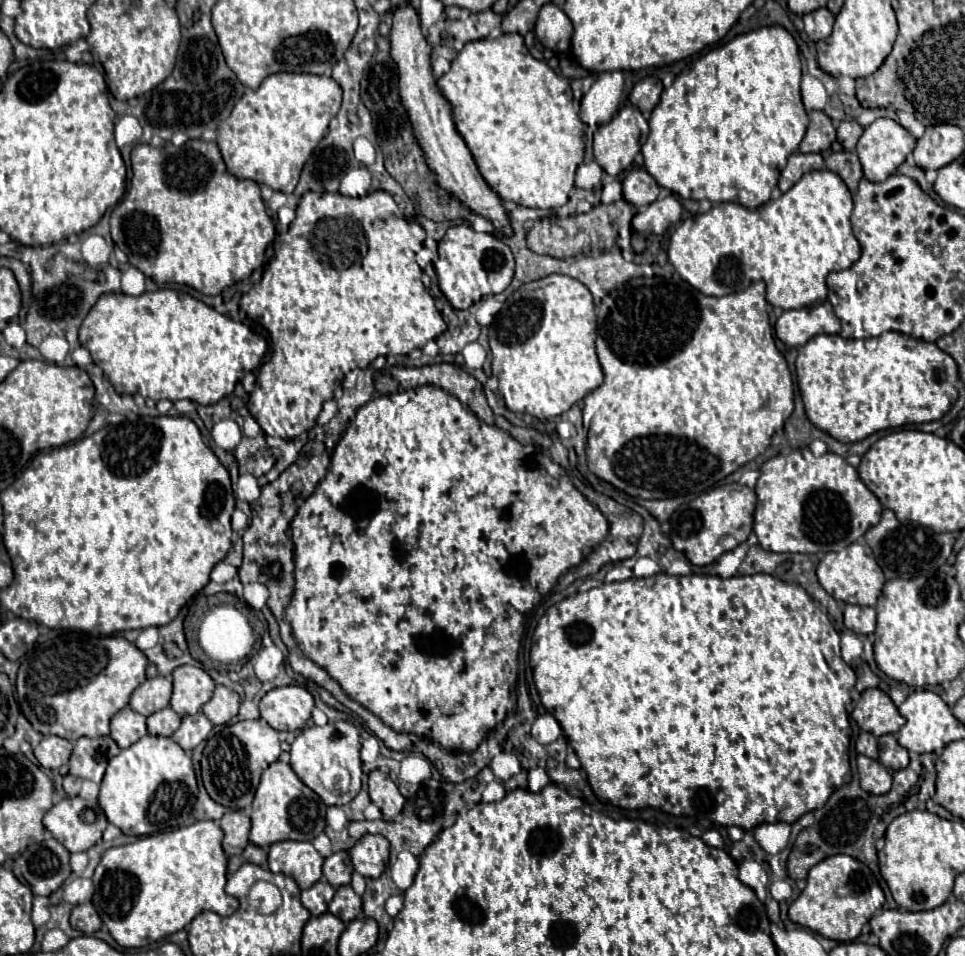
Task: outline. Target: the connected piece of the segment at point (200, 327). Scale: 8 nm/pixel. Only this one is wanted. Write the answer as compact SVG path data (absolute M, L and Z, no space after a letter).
M172 288L144 292L140 296L128 296L122 292L100 296L100 300L84 318L78 340L84 348L88 348L92 360L104 370L104 376L118 394L139 393L156 402L162 398L188 398L206 406L216 404L230 394L244 372L254 370L269 349L266 339L242 322L236 322L230 316L224 316L196 300L194 296Z

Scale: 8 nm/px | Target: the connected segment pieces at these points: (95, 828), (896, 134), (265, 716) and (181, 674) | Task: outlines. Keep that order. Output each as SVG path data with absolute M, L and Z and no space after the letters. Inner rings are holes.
M74 796L54 804L44 816L44 826L70 852L86 852L102 840L108 818L98 802Z
M890 118L874 120L858 142L858 158L864 176L870 182L882 182L898 170L906 156L914 150L916 140L898 122Z
M302 686L270 690L260 700L260 718L274 730L298 730L310 720L314 708L312 694Z
M178 666L174 670L174 692L170 708L178 716L196 714L212 698L216 682L198 666Z

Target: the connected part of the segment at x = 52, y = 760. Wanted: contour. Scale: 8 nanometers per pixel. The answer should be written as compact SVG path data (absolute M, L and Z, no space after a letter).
M46 736L36 746L34 756L36 756L36 760L40 762L42 768L56 770L62 764L68 764L68 758L72 754L72 748L74 748L74 744L70 740L64 740L60 736Z

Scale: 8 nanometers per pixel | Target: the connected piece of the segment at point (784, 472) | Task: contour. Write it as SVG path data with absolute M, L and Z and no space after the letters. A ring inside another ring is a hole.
M810 448L792 450L788 456L774 456L760 468L760 478L756 482L757 504L754 513L753 533L764 550L770 552L832 552L856 542L868 528L876 526L880 520L882 504L864 486L856 468L852 468L842 456L826 452L814 456Z

